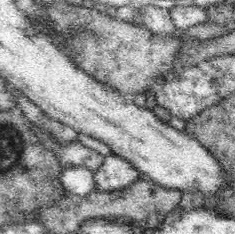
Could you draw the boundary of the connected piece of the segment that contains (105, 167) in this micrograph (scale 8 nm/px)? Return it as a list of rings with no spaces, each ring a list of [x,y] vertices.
[[[109,153],[94,172],[95,190],[113,192],[129,188],[139,178],[139,171],[123,157]]]

